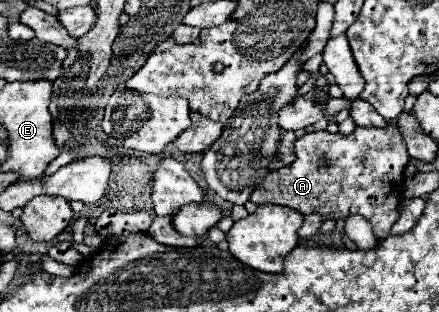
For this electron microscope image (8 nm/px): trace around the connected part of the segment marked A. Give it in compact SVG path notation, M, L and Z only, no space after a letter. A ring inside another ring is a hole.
M388 124L386 128L360 128L348 136L344 134L330 134L328 130L310 132L296 140L294 144L296 160L280 170L272 170L264 182L250 194L250 200L254 204L282 204L298 210L300 214L318 212L322 218L346 218L350 214L362 214L374 230L376 238L390 236L390 230L394 222L398 220L398 202L402 196L402 178L404 168L410 160L408 150L400 138L400 132L394 124Z

